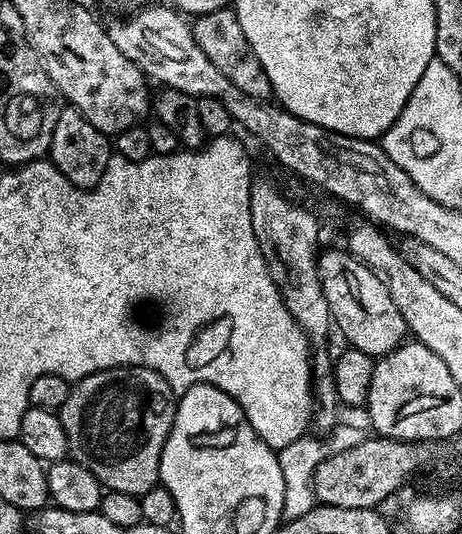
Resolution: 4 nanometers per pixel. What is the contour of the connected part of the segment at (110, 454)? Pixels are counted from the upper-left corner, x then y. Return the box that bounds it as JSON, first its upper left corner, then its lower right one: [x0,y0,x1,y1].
[59,368,177,498]

